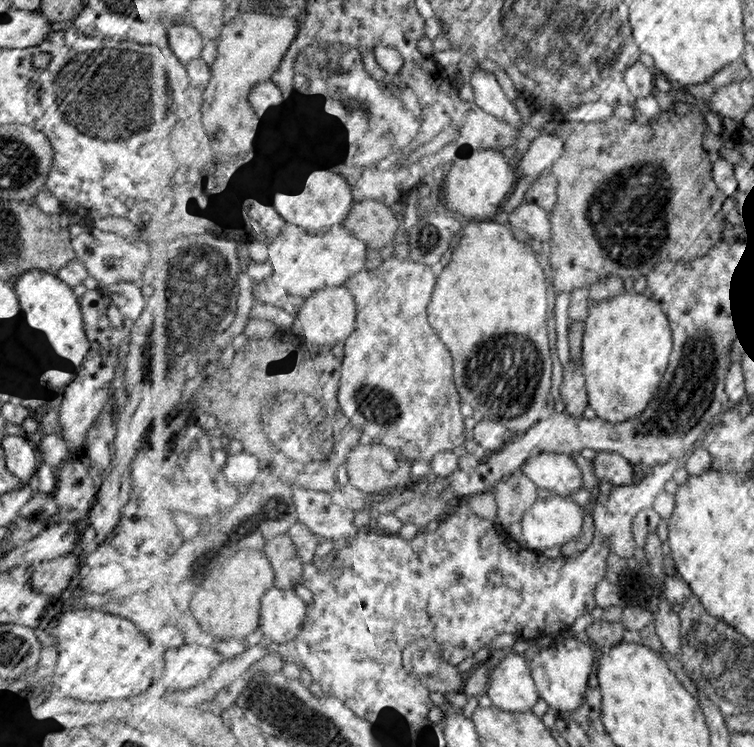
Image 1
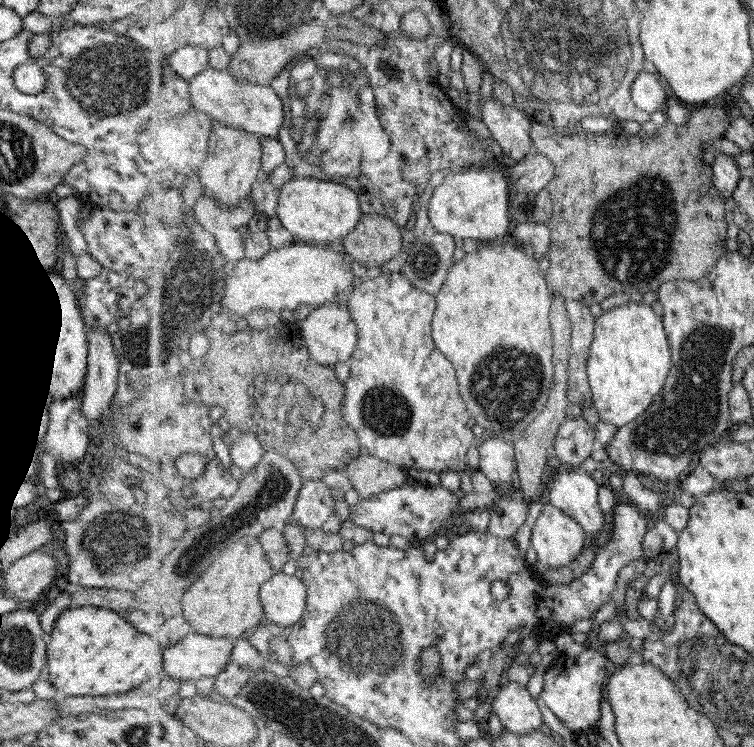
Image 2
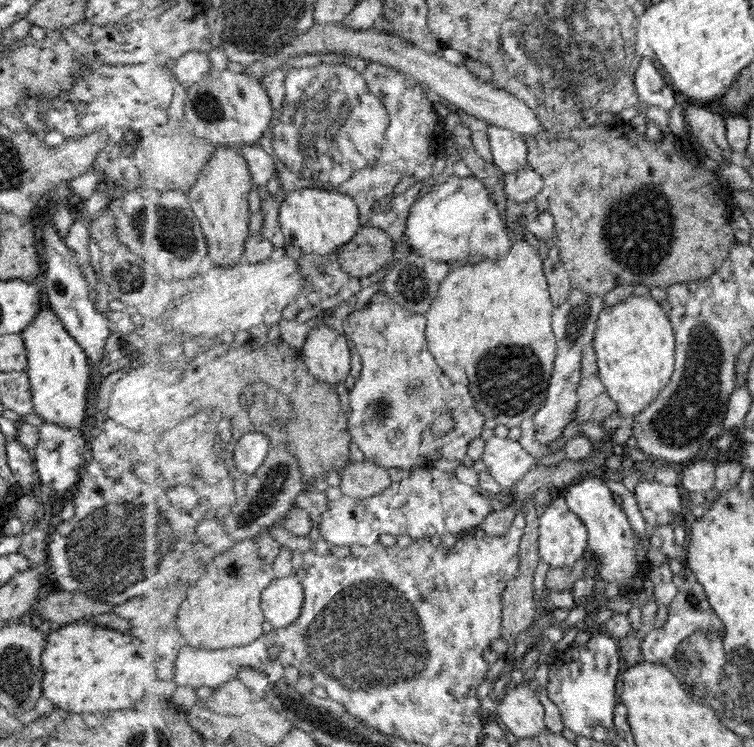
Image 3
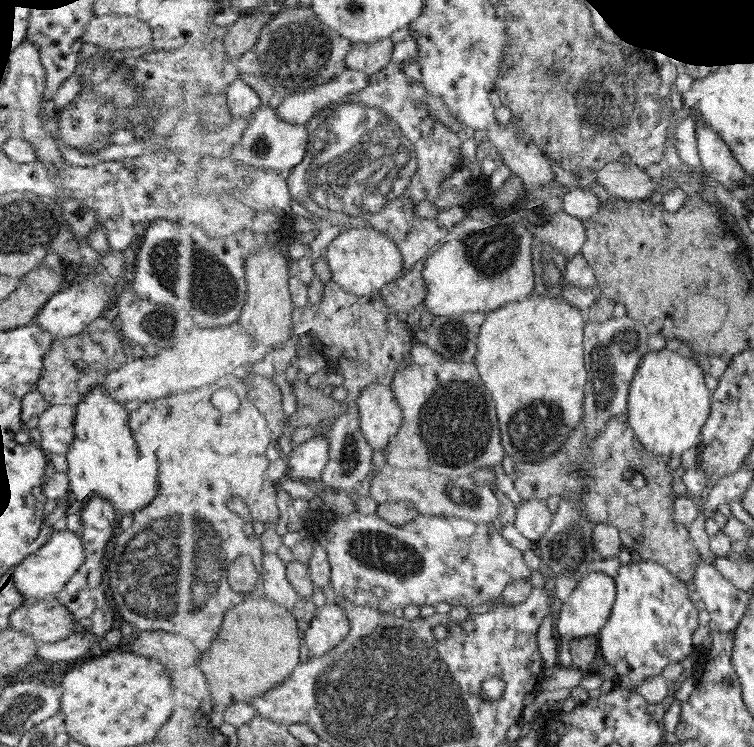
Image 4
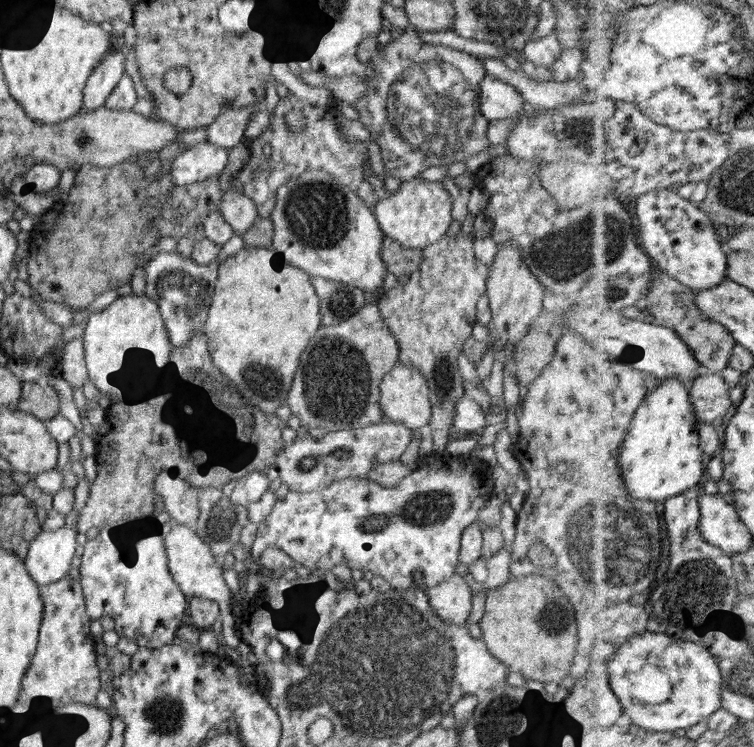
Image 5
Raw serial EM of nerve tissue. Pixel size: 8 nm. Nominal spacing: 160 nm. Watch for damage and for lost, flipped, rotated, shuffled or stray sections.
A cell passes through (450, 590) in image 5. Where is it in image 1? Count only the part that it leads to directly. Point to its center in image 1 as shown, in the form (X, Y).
(283, 614)

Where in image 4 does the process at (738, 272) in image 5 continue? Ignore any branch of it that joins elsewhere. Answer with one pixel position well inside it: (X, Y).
(18, 310)

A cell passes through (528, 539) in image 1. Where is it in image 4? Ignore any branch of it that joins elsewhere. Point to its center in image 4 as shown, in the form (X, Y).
(584, 615)

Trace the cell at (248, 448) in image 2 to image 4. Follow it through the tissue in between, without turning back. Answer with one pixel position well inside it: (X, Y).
(307, 462)

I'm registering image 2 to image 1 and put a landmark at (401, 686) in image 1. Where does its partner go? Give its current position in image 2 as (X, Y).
(405, 697)

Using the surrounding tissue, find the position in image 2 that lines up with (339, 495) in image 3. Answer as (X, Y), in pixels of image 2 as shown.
(343, 488)

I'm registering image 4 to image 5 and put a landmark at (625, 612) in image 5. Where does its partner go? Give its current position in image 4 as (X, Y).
(156, 640)

